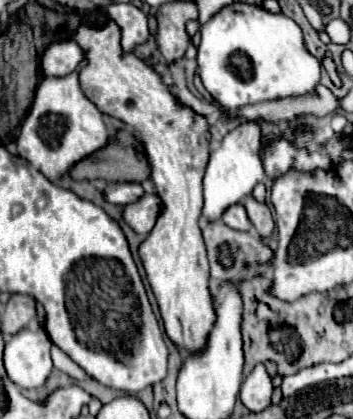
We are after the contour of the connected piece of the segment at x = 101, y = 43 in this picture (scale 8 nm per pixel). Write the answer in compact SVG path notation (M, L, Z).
M113 20L107 22L103 28L79 26L73 34L73 40L85 50L85 68L79 70L79 82L85 96L105 114L125 122L137 132L137 140L143 144L149 168L151 168L151 182L155 186L157 196L161 198L161 214L153 230L139 246L139 256L143 268L147 272L147 280L155 294L161 318L165 322L167 336L181 348L181 350L199 350L203 348L207 334L215 320L215 310L209 294L209 264L205 254L205 244L199 228L199 216L203 208L203 194L201 194L201 178L205 174L205 162L209 162L209 144L211 144L211 130L205 116L193 112L185 106L171 88L163 82L163 78L139 60L135 54L121 54L121 30Z

